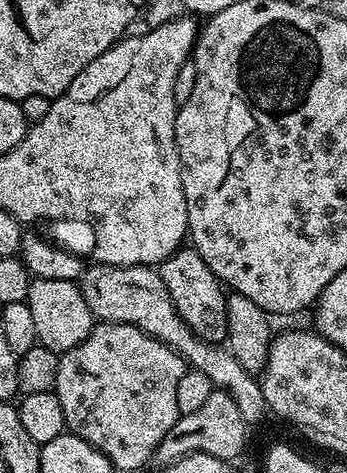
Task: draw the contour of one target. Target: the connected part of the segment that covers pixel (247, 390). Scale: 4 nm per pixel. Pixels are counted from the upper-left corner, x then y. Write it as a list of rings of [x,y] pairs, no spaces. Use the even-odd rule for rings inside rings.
[[[91,263],[88,269],[86,266],[82,270],[81,288],[85,303],[89,303],[92,318],[99,321],[132,325],[141,331],[145,331],[149,336],[156,337],[158,341],[165,343],[173,351],[180,353],[190,368],[201,371],[201,375],[205,375],[211,380],[212,386],[216,390],[228,393],[231,396],[233,403],[237,403],[237,411],[241,411],[241,415],[248,423],[255,423],[255,421],[261,420],[263,416],[268,416],[269,410],[265,403],[262,384],[252,374],[247,373],[245,367],[241,367],[241,363],[237,363],[237,359],[233,359],[233,355],[222,344],[213,341],[202,341],[184,323],[181,315],[177,315],[177,311],[173,307],[173,301],[169,299],[169,291],[165,291],[165,283],[161,283],[158,268],[150,265],[100,265]]]

